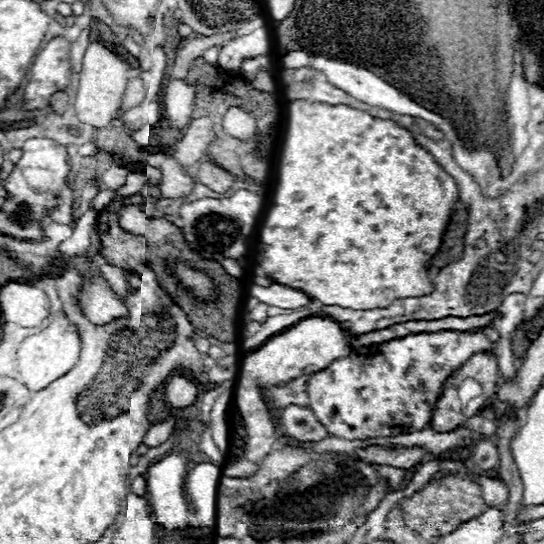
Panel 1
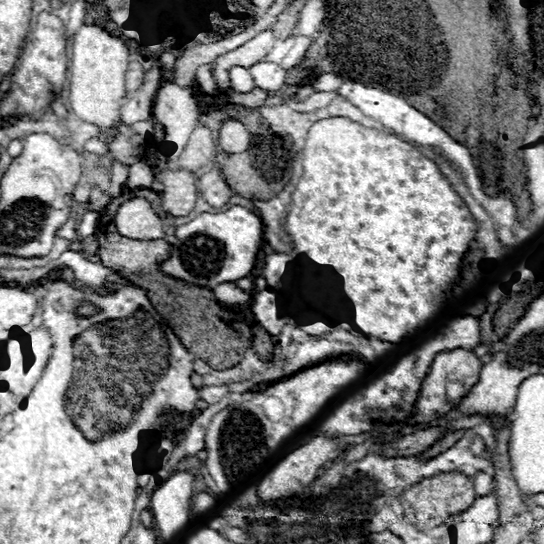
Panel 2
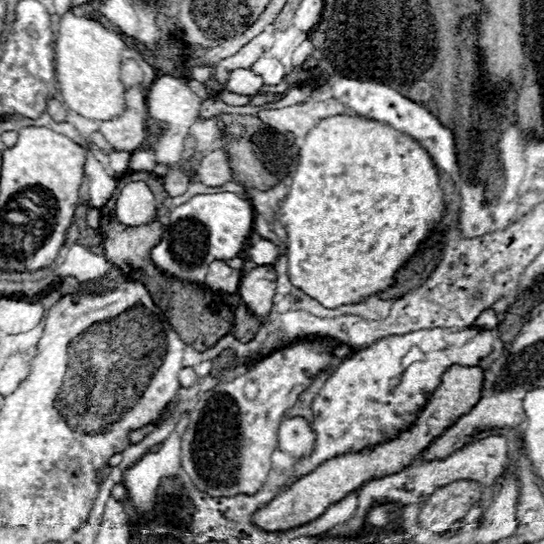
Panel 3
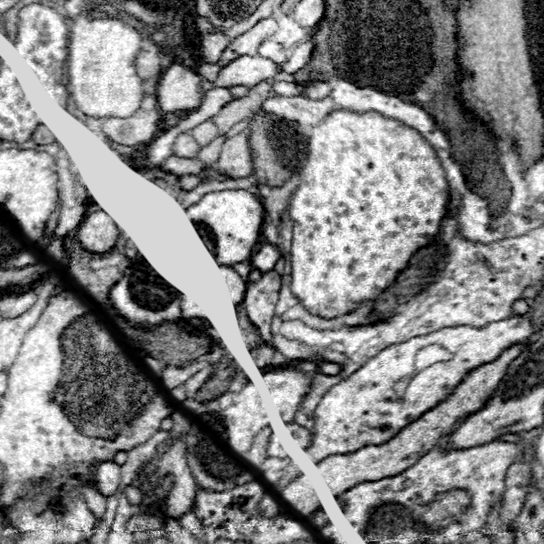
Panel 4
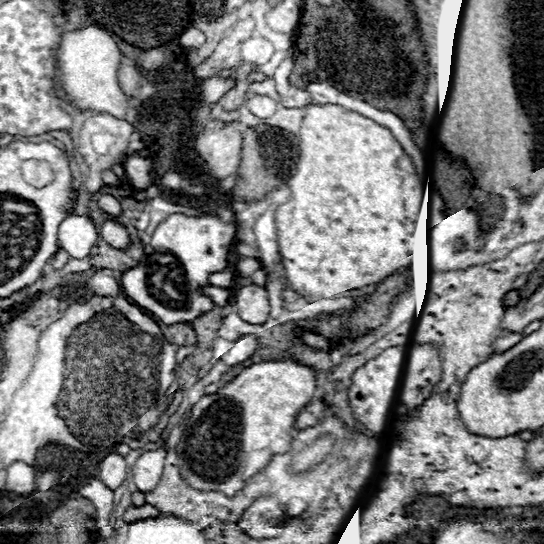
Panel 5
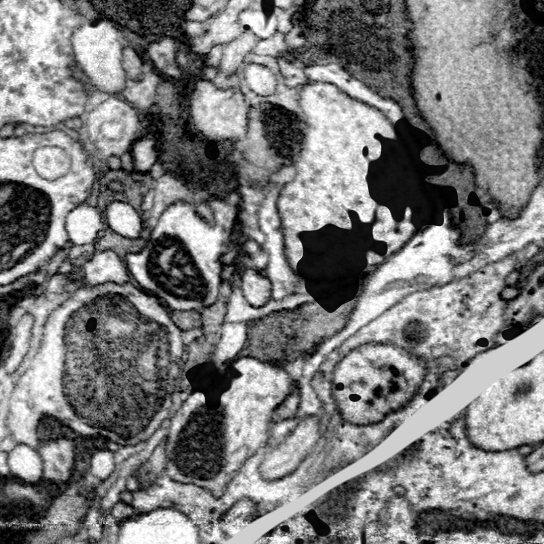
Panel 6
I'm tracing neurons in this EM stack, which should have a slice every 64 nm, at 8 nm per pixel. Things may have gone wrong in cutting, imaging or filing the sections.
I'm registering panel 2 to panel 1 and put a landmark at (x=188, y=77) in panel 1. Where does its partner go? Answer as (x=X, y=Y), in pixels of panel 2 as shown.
(x=186, y=88)

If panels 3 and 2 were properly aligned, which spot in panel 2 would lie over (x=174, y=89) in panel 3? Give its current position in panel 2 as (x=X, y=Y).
(x=175, y=88)

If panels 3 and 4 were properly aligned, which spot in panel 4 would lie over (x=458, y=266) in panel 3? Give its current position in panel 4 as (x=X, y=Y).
(x=480, y=264)

